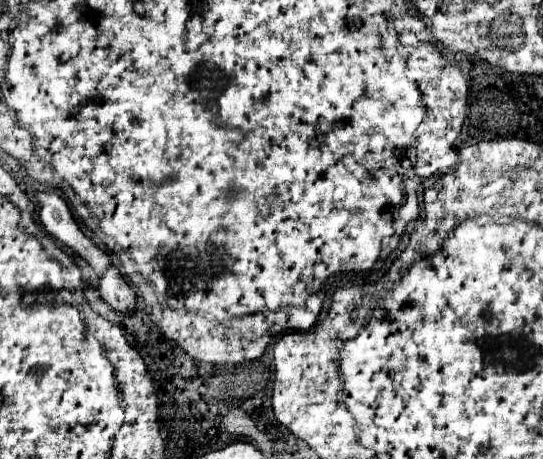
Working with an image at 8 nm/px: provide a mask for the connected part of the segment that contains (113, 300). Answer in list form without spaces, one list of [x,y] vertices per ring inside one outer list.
[[[111,266],[107,270],[107,274],[101,278],[99,292],[101,292],[101,298],[119,314],[127,314],[127,316],[135,314],[137,294],[133,288],[129,288],[125,278],[121,278],[121,274],[115,266]]]

